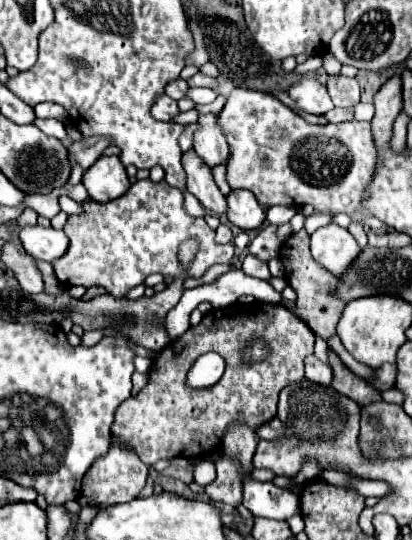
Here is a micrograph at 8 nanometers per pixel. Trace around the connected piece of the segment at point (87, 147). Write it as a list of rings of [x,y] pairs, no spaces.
[[[83,138],[81,142],[73,142],[69,148],[69,154],[73,160],[77,160],[85,170],[97,162],[97,158],[103,154],[103,150],[109,146],[109,138]]]

